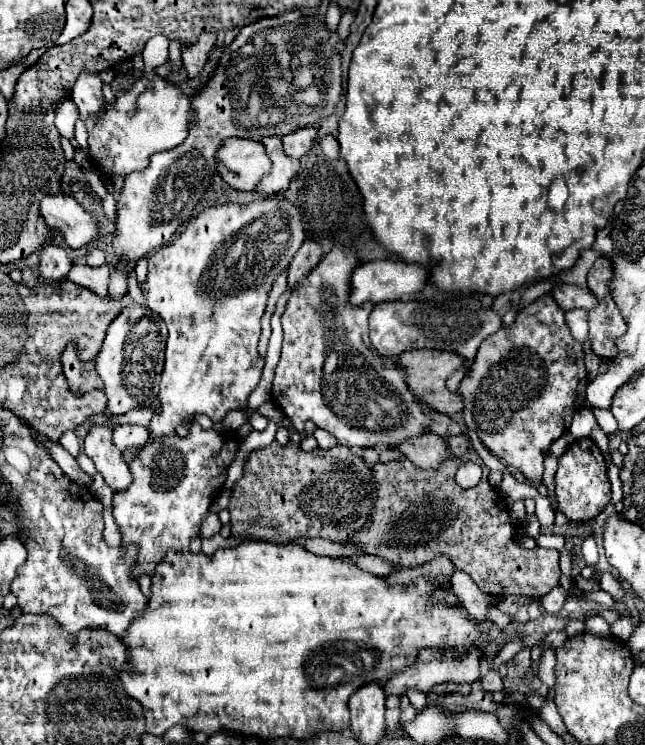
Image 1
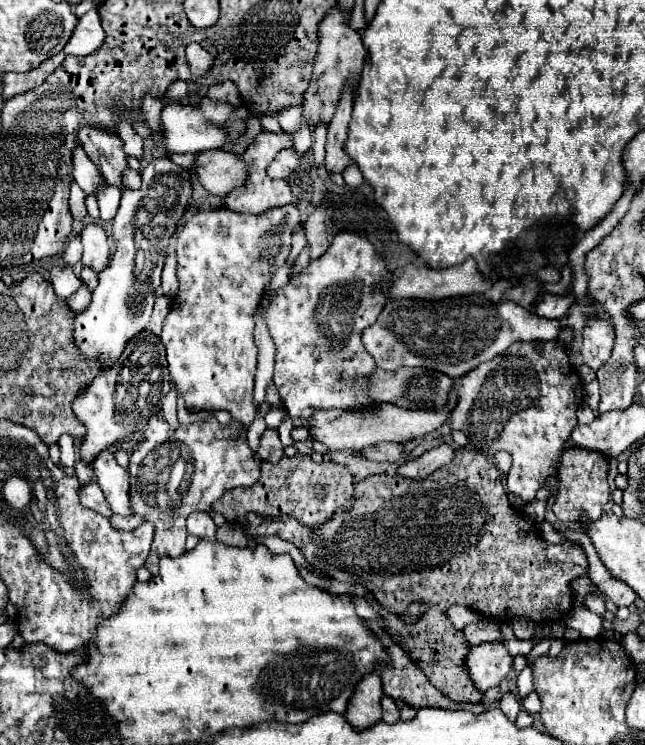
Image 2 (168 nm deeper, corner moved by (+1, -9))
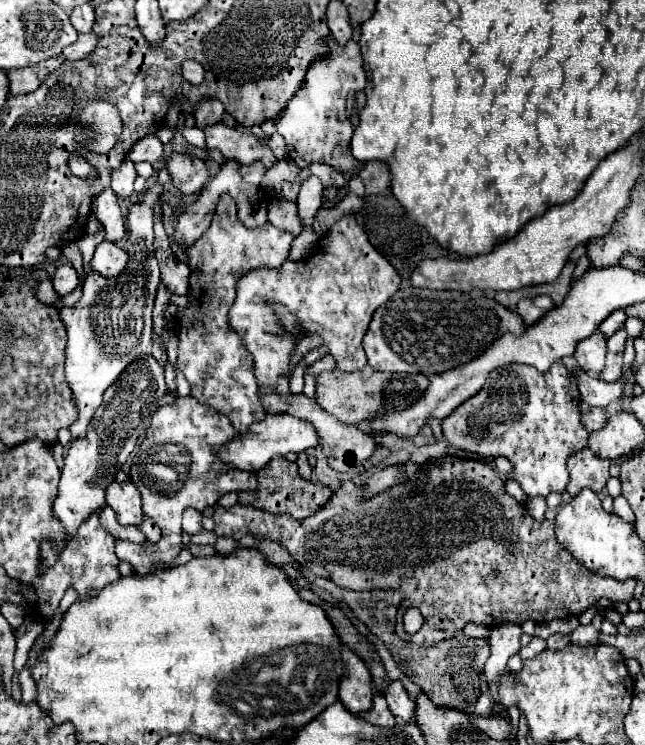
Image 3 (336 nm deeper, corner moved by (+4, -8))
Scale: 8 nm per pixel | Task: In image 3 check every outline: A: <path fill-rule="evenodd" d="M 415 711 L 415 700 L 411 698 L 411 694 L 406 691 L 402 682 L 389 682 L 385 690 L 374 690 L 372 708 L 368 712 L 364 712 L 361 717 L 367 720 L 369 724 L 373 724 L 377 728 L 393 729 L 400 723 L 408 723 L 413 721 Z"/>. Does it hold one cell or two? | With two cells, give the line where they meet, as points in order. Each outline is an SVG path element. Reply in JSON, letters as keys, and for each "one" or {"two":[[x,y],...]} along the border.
{"A":{"two":[[382,691],[387,707],[398,722]]}}

